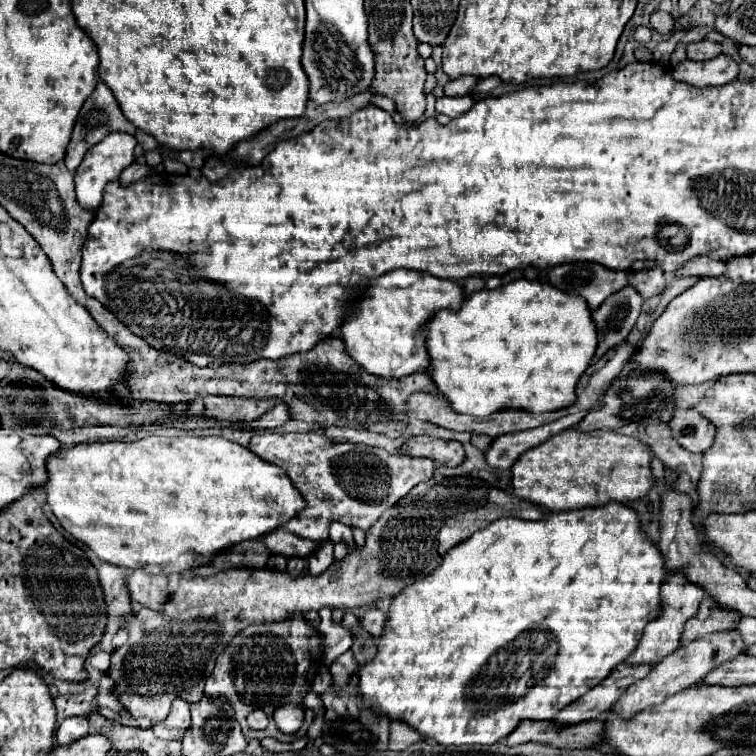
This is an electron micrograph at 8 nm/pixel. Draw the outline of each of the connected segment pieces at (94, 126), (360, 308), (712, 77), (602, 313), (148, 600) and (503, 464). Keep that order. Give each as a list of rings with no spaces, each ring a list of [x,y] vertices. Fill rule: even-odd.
[[[99,81],[97,87],[95,87],[95,91],[89,95],[89,99],[83,103],[83,107],[81,107],[81,111],[79,111],[79,115],[77,115],[77,123],[75,123],[75,127],[73,127],[71,141],[69,141],[69,145],[67,145],[67,155],[65,155],[65,165],[67,165],[67,169],[75,171],[75,169],[79,167],[79,163],[83,161],[83,155],[85,155],[95,143],[99,143],[103,137],[107,137],[107,135],[113,133],[113,131],[125,131],[125,133],[131,133],[131,135],[133,135],[133,133],[135,133],[135,125],[123,117],[123,113],[121,113],[121,109],[119,109],[119,105],[117,105],[111,89],[109,89],[103,81]]]
[[[395,269],[369,281],[361,299],[355,301],[339,327],[341,341],[349,357],[371,375],[407,377],[417,371],[427,371],[425,323],[441,309],[459,309],[463,297],[457,281],[437,281],[437,277],[429,277],[429,273]]]
[[[717,55],[707,63],[693,63],[685,59],[673,69],[673,77],[677,81],[685,81],[695,87],[725,85],[737,79],[737,73],[739,73],[739,65],[727,55]]]
[[[631,287],[609,295],[599,309],[593,311],[593,323],[597,327],[597,351],[591,363],[599,361],[609,349],[621,345],[629,331],[635,327],[635,321],[641,311],[641,295]]]
[[[135,569],[131,573],[127,585],[129,585],[131,599],[153,611],[159,611],[165,605],[165,601],[169,599],[167,579],[165,577],[149,577],[143,569]]]
[[[579,411],[579,413],[565,415],[553,423],[541,425],[535,429],[527,429],[527,431],[519,431],[519,433],[505,433],[501,437],[495,437],[495,441],[487,449],[489,467],[495,471],[511,469],[511,465],[517,461],[517,457],[521,457],[525,451],[539,445],[541,441],[547,441],[549,437],[557,435],[559,431],[577,425],[585,415],[587,415],[585,411]]]

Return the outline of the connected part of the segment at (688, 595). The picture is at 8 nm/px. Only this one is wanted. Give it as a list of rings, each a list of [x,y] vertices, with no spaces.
[[[681,573],[669,575],[669,579],[665,581],[665,585],[661,585],[661,617],[653,619],[645,627],[641,643],[625,659],[625,663],[627,665],[655,665],[657,661],[661,661],[663,657],[667,657],[669,653],[673,653],[679,647],[679,637],[681,637],[685,621],[691,619],[697,613],[697,607],[699,607],[703,595],[705,595],[705,591],[701,587],[693,585],[693,583],[687,583],[685,575],[681,575]]]

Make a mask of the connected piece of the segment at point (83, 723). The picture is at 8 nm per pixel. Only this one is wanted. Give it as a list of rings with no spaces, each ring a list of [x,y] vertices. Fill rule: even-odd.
[[[67,717],[57,727],[55,739],[57,745],[71,745],[73,741],[85,737],[89,733],[89,721],[85,717]]]

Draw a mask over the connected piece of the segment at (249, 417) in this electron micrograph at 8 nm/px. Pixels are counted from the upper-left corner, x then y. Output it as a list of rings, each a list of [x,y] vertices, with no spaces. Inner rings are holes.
[[[218,395],[205,396],[205,411],[207,417],[217,417],[223,427],[233,427],[238,423],[245,423],[259,418],[263,413],[272,409],[279,400],[256,400],[242,397],[225,397]]]

